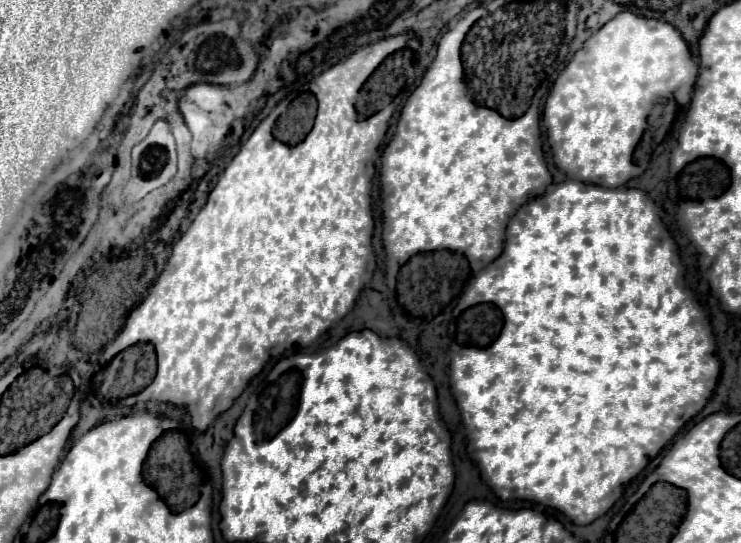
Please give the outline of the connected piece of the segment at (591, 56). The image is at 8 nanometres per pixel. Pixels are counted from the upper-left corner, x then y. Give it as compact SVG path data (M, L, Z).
M622 11L622 15L616 15L614 19L610 19L610 21L608 21L608 23L602 27L602 29L598 29L598 31L596 31L596 33L594 33L594 35L592 35L592 37L590 37L586 43L584 43L584 47L582 47L582 49L574 53L574 56L560 72L560 77L556 78L550 89L550 95L548 95L548 98L546 99L546 105L544 105L544 125L546 125L546 131L548 131L548 143L550 143L550 147L552 147L552 153L554 153L554 163L556 163L556 165L558 165L558 167L560 167L560 169L562 169L562 171L568 175L568 177L572 177L572 179L578 179L578 181L584 181L584 183L602 185L602 187L622 187L622 185L626 185L630 179L632 179L632 177L641 176L640 173L643 174L645 172L648 167L648 163L640 163L640 165L642 165L642 169L640 169L638 165L634 165L634 163L632 163L632 153L636 153L636 161L638 161L638 163L640 162L637 159L638 141L643 148L645 147L642 144L655 143L654 141L658 141L655 144L658 145L663 141L663 137L666 137L666 135L670 132L672 123L674 123L674 117L676 117L676 114L678 113L678 103L682 105L682 111L684 111L684 105L688 105L688 103L690 103L690 95L692 95L692 87L694 87L694 81L696 81L696 77L698 77L698 63L696 63L696 61L694 61L694 57L690 55L690 49L688 49L686 41L682 39L680 31L678 31L674 25L670 25L668 21L662 21L662 19L646 19L646 17L642 17L642 15L634 15L632 11Z

